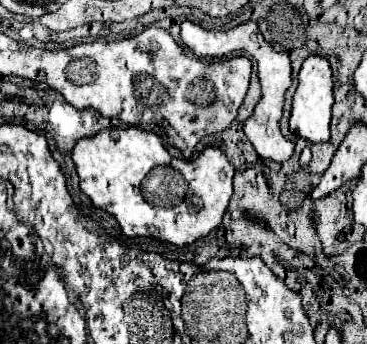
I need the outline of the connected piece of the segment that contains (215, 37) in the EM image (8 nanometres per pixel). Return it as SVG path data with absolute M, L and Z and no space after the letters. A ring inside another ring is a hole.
M183 21L181 23L181 41L197 57L245 53L245 55L251 55L257 61L257 67L259 67L257 77L259 77L259 83L261 83L261 101L255 105L253 115L243 123L243 131L249 137L249 141L253 143L253 147L255 147L255 151L261 159L269 159L269 161L277 161L277 163L283 163L285 159L289 159L295 151L295 143L287 141L279 131L279 119L281 119L281 111L283 111L283 97L285 97L285 91L291 85L289 55L273 51L273 47L263 39L257 23L253 23L253 21L237 25L229 31L207 31L207 29L191 23L191 21Z

